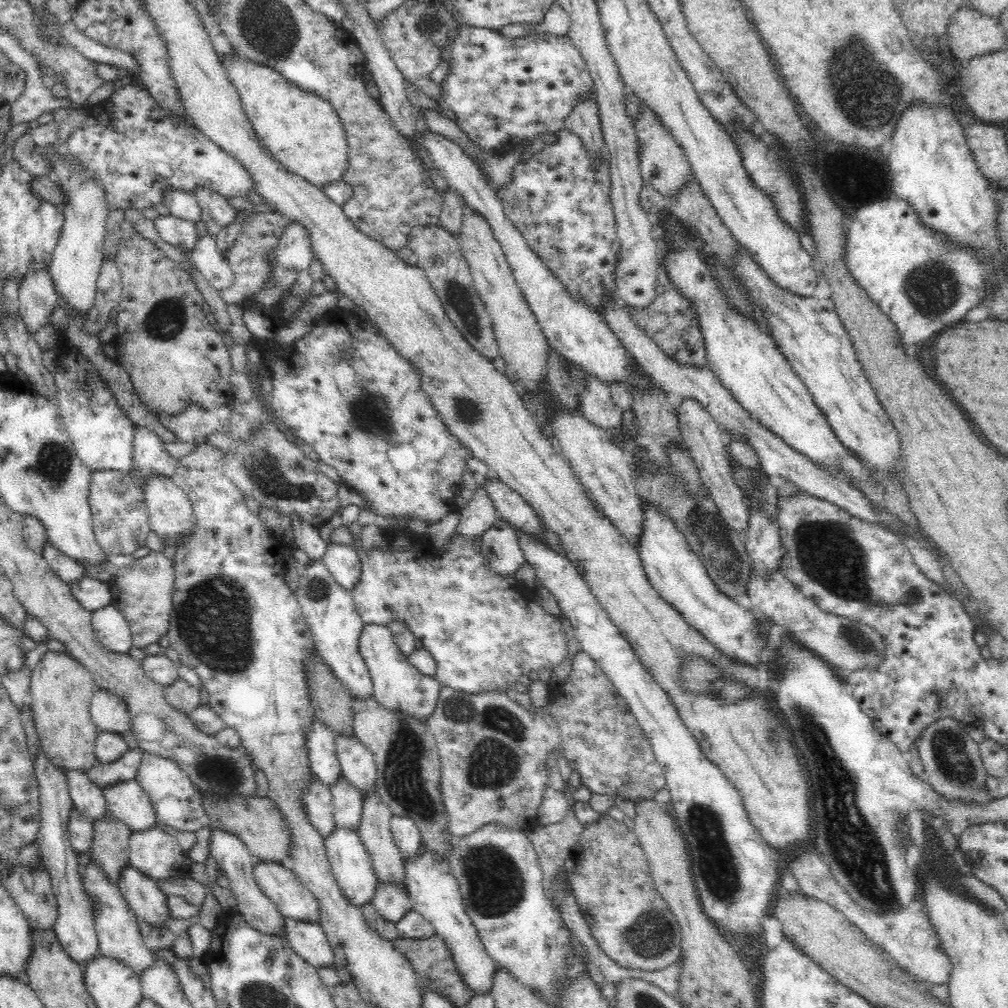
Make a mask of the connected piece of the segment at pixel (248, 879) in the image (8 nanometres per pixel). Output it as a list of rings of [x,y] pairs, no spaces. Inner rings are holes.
[[[210,828],[209,854],[220,865],[222,874],[229,881],[229,889],[237,898],[237,912],[240,912],[244,920],[258,929],[260,932],[284,937],[285,916],[278,911],[278,907],[262,893],[262,889],[256,886],[253,878],[254,856],[246,848],[246,845],[235,835],[221,828]]]

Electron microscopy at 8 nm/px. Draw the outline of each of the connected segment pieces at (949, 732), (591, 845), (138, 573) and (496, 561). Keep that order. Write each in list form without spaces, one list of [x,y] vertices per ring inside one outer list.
[[[942,717],[922,728],[916,738],[916,749],[924,766],[922,778],[946,800],[967,806],[990,804],[992,798],[986,787],[987,773],[979,754],[978,743],[969,736],[969,728],[956,719]]]
[[[608,814],[583,825],[582,834],[570,848],[563,868],[592,937],[606,956],[622,968],[657,971],[674,964],[682,955],[680,923],[653,882],[651,868],[639,838],[622,820],[616,820]]]
[[[150,551],[144,557],[133,559],[130,564],[113,570],[113,573],[110,580],[111,604],[126,617],[132,646],[143,649],[148,644],[157,643],[163,634],[167,634],[171,616],[174,582],[172,561],[160,551]]]
[[[502,518],[496,519],[494,524],[486,532],[483,532],[481,542],[481,553],[485,556],[490,570],[497,572],[497,574],[501,574],[502,576],[515,574],[518,567],[527,562],[524,551],[522,551],[522,545],[519,542],[517,530],[507,520]]]

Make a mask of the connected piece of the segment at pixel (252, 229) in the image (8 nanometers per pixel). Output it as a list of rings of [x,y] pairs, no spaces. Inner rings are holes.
[[[268,211],[267,213],[249,212],[247,221],[243,224],[240,234],[237,236],[233,247],[229,250],[228,262],[234,274],[234,284],[220,292],[220,297],[229,305],[243,304],[247,299],[254,298],[254,294],[264,287],[269,280],[269,262],[267,261],[268,250],[273,250],[278,244],[282,233],[285,232],[289,220],[279,212]]]

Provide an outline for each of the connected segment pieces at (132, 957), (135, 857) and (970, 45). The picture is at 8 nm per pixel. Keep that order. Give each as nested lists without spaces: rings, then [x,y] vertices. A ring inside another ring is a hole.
[[[91,860],[81,868],[81,881],[83,889],[91,902],[92,916],[95,931],[98,937],[98,950],[104,956],[120,959],[125,962],[134,972],[140,974],[144,968],[150,966],[154,958],[153,950],[146,947],[140,934],[140,920],[132,912],[126,899],[121,895],[118,885],[110,881],[110,877],[102,871],[102,867]]]
[[[156,825],[142,832],[131,831],[129,845],[129,864],[148,879],[166,881],[173,876],[178,878],[187,865],[185,849],[178,839]]]
[[[964,5],[955,12],[947,26],[947,44],[956,62],[966,64],[970,59],[985,54],[1001,51],[1005,48],[1004,31],[999,23],[999,17],[988,17]]]

